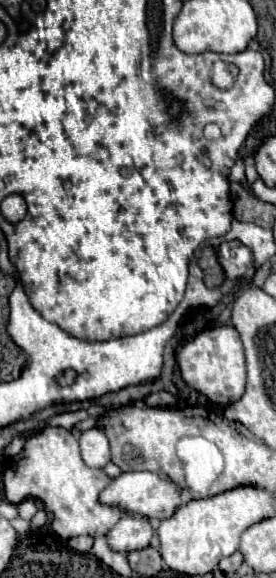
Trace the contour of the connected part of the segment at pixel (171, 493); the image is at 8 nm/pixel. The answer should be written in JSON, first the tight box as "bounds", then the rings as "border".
{"bounds":[100,472,182,518],"border":[[[128,472],[128,474],[120,474],[118,478],[114,478],[114,482],[110,482],[102,494],[100,494],[100,502],[108,504],[108,506],[116,506],[120,512],[132,512],[132,514],[140,514],[146,518],[170,518],[176,508],[182,504],[182,492],[180,488],[168,480],[162,474],[154,474],[154,472]]]}

